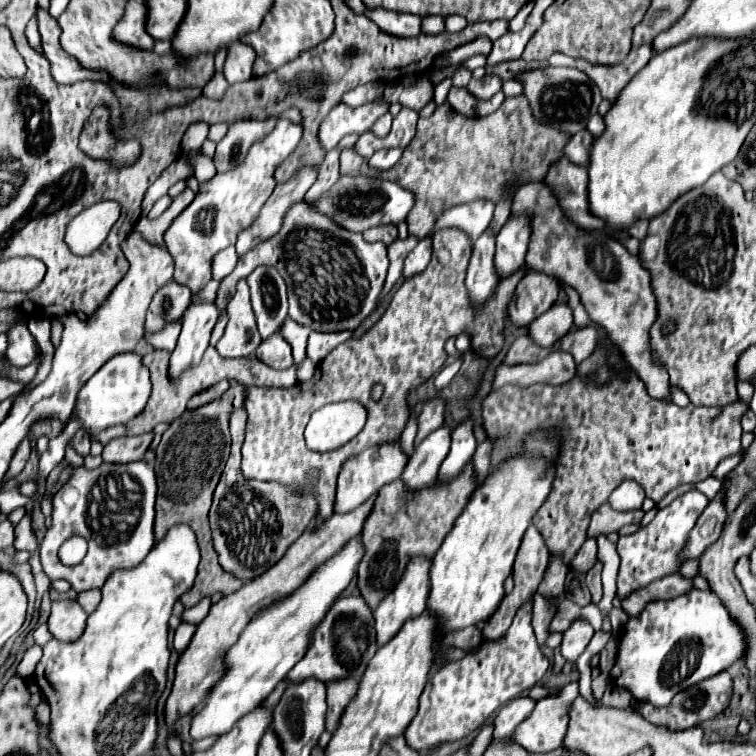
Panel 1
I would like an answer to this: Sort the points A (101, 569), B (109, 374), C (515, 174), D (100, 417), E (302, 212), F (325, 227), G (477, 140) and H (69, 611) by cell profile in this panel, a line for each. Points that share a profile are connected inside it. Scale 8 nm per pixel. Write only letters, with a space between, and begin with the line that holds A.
A
B D
C G
E F
H

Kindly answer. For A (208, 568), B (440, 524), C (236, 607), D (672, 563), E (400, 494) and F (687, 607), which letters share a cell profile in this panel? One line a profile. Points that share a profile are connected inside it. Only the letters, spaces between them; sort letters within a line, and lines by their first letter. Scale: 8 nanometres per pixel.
A
B E
C
D
F

